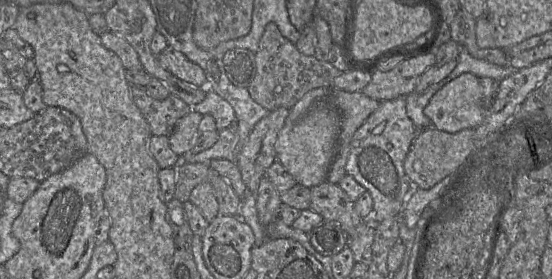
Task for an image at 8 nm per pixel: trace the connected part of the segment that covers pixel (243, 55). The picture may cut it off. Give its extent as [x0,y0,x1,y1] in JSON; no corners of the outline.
[222,49,256,88]

